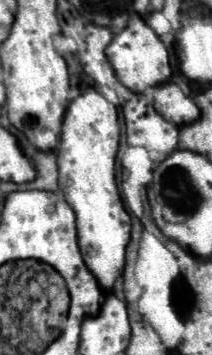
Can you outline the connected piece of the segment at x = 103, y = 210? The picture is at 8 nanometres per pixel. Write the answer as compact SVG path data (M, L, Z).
M83 86L81 94L69 104L61 142L57 146L59 188L71 204L77 222L79 252L85 266L107 294L113 292L125 266L125 248L131 238L131 218L121 202L115 182L115 156L119 148L117 108L109 104L95 88Z

